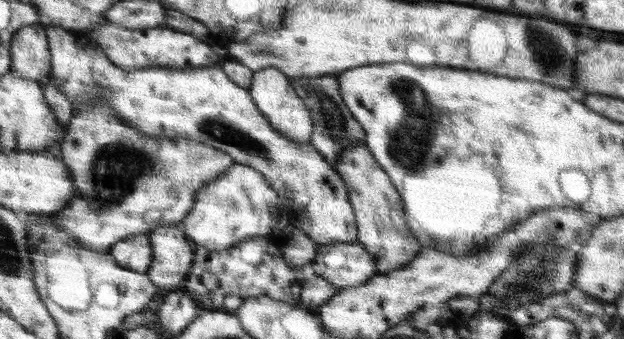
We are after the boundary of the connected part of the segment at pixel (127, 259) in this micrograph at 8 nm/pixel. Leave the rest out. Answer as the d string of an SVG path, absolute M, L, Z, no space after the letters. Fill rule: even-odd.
M149 233L124 239L111 253L124 268L134 272L148 274L154 265L154 245Z

